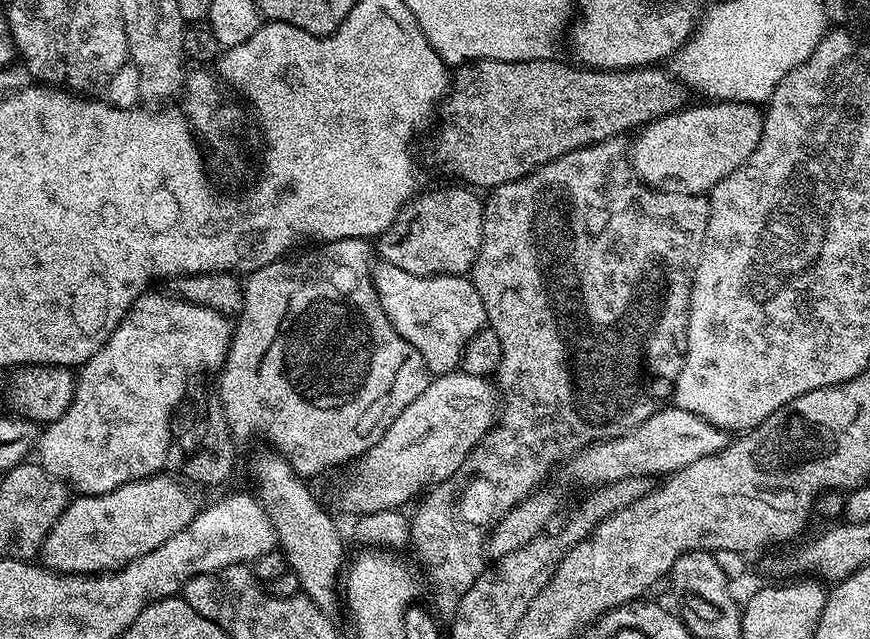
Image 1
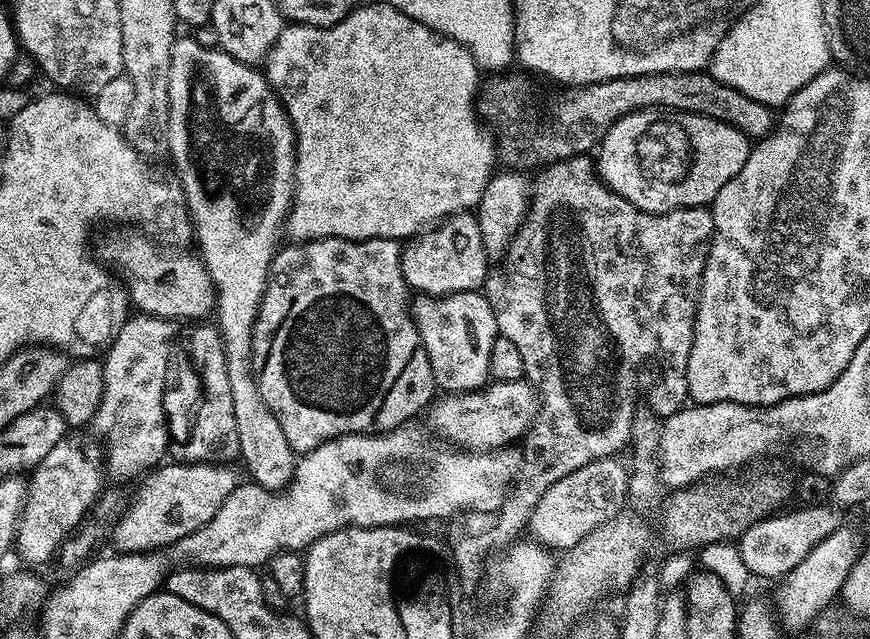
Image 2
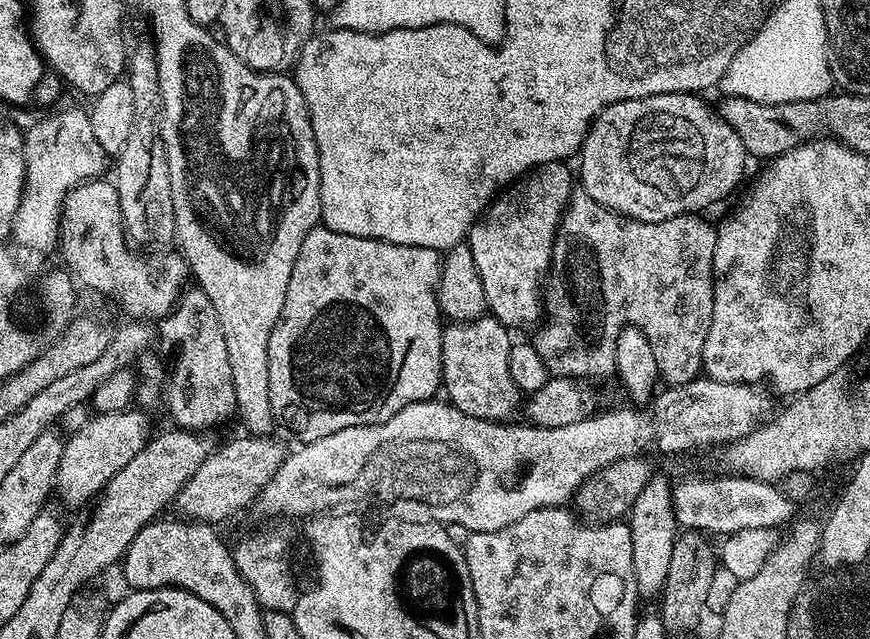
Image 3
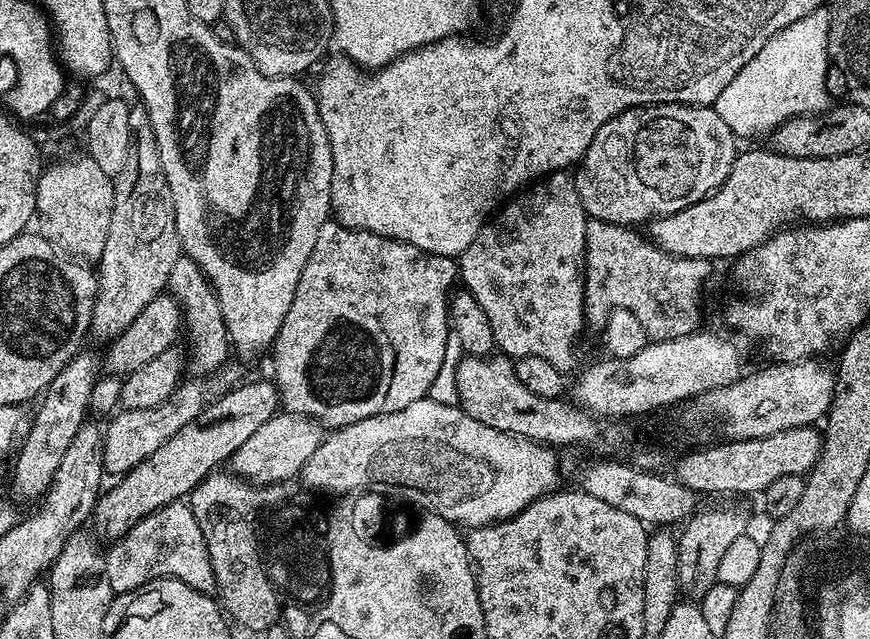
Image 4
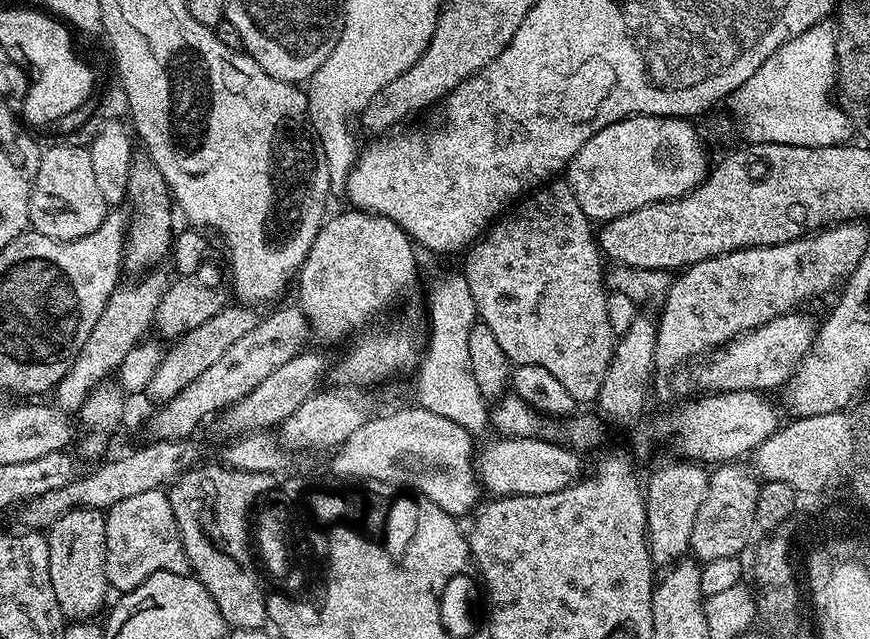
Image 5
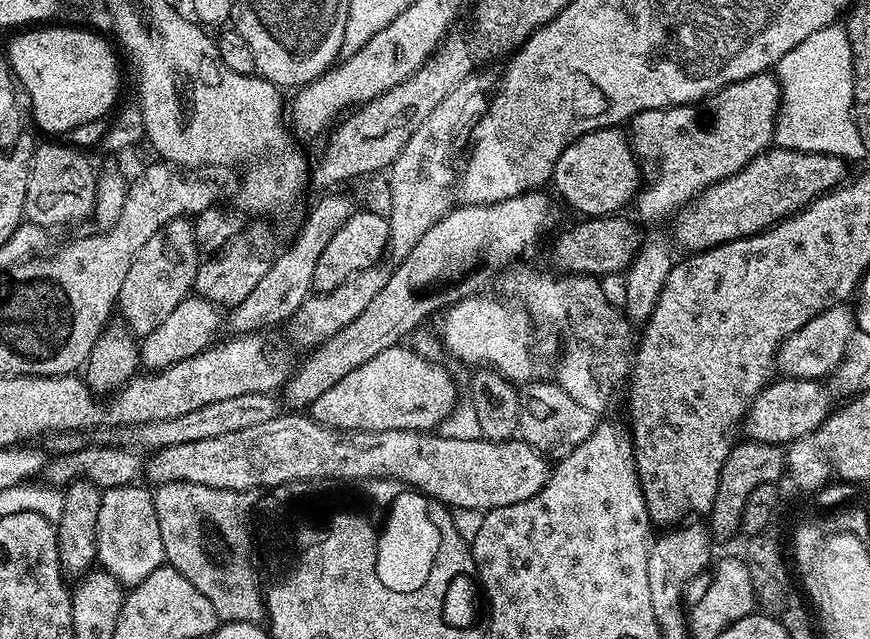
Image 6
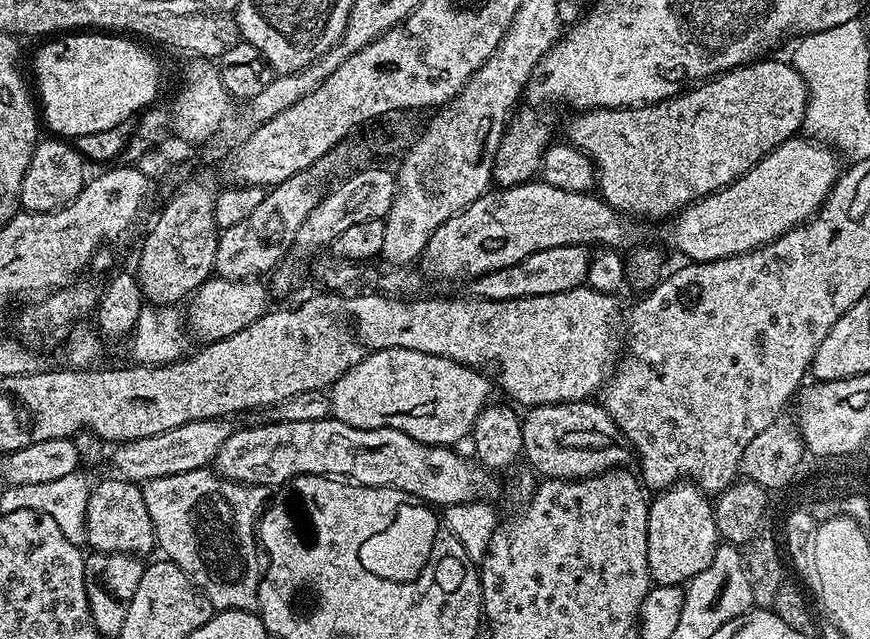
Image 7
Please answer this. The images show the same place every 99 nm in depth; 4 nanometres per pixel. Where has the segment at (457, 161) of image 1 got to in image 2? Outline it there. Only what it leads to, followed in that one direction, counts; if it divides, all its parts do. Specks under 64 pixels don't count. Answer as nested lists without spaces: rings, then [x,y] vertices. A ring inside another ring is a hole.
[[[703,71],[618,78],[589,84],[587,88],[572,88],[569,96],[560,96],[549,106],[547,124],[544,120],[524,120],[528,116],[528,84],[523,80],[525,77],[503,76],[489,79],[492,81],[483,85],[478,96],[478,112],[485,121],[493,120],[500,127],[498,156],[512,170],[539,169],[558,160],[591,153],[610,126],[618,122],[618,118],[643,108],[662,108],[714,118],[740,129],[740,133],[752,142],[767,136],[778,120],[777,113],[768,105],[754,102],[754,98],[746,98],[746,94],[718,82]]]

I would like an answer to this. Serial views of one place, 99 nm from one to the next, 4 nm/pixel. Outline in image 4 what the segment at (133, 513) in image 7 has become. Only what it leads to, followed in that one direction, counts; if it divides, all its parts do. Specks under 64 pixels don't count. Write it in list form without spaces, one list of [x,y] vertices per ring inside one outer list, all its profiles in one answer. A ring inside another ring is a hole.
[[[175,500],[149,516],[143,516],[119,540],[111,541],[105,555],[105,568],[110,586],[116,594],[134,592],[151,580],[177,580],[186,582],[199,592],[216,592],[214,570],[210,566],[210,554],[206,550],[206,538],[202,538],[202,526],[194,518],[191,503]]]

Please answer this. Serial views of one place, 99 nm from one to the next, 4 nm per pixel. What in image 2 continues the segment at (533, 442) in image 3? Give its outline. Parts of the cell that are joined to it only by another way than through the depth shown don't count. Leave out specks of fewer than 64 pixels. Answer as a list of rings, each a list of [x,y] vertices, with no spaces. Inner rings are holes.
[[[401,426],[383,434],[353,434],[327,440],[313,452],[305,452],[297,459],[292,480],[282,492],[271,492],[251,482],[237,483],[230,498],[222,504],[222,510],[218,510],[206,526],[171,545],[170,553],[174,559],[180,560],[176,562],[191,562],[201,568],[256,570],[259,564],[267,565],[280,552],[300,552],[318,537],[340,528],[408,526],[413,523],[411,520],[444,520],[459,512],[499,513],[516,476],[516,456],[511,447],[494,452],[466,452],[433,438],[423,427],[412,427]]]

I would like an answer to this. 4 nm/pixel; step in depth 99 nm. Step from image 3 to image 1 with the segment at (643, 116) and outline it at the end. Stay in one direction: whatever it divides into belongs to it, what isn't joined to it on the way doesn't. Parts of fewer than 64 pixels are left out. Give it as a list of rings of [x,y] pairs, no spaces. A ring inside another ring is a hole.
[[[721,100],[719,102],[700,102],[697,108],[685,106],[679,112],[672,112],[669,116],[658,118],[654,122],[645,124],[635,133],[636,141],[630,144],[630,159],[632,171],[649,186],[664,186],[667,180],[673,180],[673,185],[679,186],[683,191],[693,194],[711,193],[712,187],[726,174],[738,170],[750,154],[754,154],[754,146],[762,138],[764,129],[764,112],[756,109],[752,102],[743,100]]]

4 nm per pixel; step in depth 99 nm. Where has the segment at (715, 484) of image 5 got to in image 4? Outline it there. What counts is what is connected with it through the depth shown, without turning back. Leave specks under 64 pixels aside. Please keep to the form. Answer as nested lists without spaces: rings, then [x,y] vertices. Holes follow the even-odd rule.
[[[718,502],[701,507],[685,521],[677,535],[678,572],[681,593],[692,600],[703,599],[717,581],[719,563],[735,539],[747,533],[748,512],[744,505]]]

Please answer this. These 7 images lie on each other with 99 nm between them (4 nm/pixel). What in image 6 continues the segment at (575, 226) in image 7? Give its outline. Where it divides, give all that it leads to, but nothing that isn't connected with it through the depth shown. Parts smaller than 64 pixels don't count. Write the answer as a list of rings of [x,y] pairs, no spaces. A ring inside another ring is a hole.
[[[533,190],[493,204],[461,203],[438,222],[434,222],[434,226],[430,226],[430,230],[426,230],[426,234],[418,238],[418,246],[414,246],[414,250],[406,254],[401,264],[392,268],[386,286],[382,286],[380,293],[371,300],[370,306],[366,306],[366,310],[362,310],[362,314],[358,314],[358,318],[354,318],[350,326],[338,330],[334,338],[311,349],[301,364],[299,361],[298,367],[288,377],[288,382],[282,389],[283,395],[288,395],[289,402],[296,407],[293,409],[307,409],[315,400],[322,398],[322,394],[326,394],[326,390],[330,390],[334,382],[342,382],[342,378],[346,378],[350,370],[358,370],[358,366],[362,366],[362,362],[370,362],[374,354],[382,354],[382,350],[390,350],[407,341],[425,323],[424,319],[431,312],[439,313],[447,309],[448,305],[457,304],[459,300],[465,300],[467,296],[475,296],[487,289],[484,287],[488,280],[494,279],[500,271],[503,273],[515,256],[522,255],[524,248],[530,247],[551,226],[553,197],[548,197],[546,193],[544,190]]]

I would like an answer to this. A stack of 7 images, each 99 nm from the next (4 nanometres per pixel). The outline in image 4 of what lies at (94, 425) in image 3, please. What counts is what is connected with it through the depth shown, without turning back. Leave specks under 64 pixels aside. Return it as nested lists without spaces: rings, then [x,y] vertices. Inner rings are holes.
[[[229,362],[224,367],[218,369],[214,374],[207,378],[190,378],[177,387],[174,393],[175,402],[159,404],[150,410],[130,410],[129,408],[117,411],[111,417],[112,420],[103,429],[104,434],[104,466],[109,473],[123,474],[129,472],[138,462],[150,458],[158,446],[162,446],[182,426],[186,426],[204,413],[214,394],[223,394],[236,388],[242,382],[240,368],[235,362]],[[187,380],[189,380],[187,382]],[[177,403],[177,404],[176,404]]]

